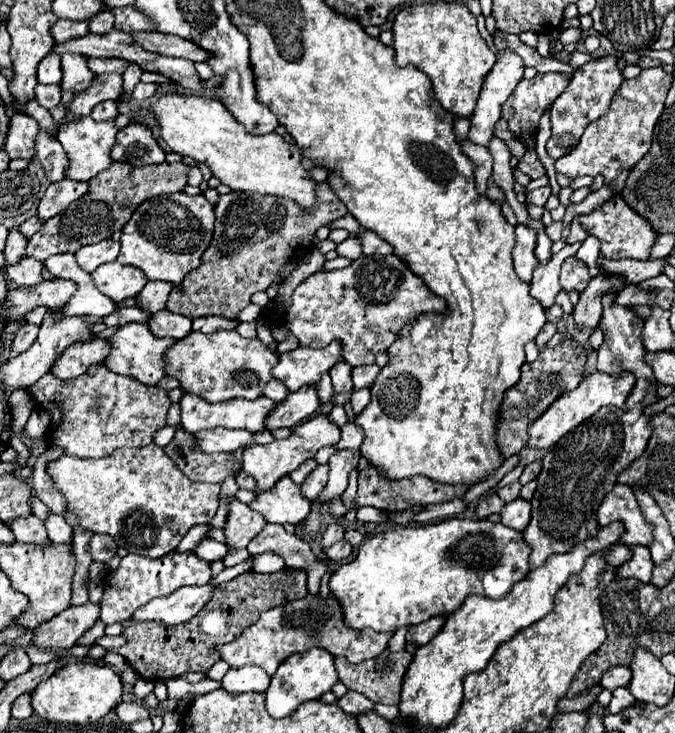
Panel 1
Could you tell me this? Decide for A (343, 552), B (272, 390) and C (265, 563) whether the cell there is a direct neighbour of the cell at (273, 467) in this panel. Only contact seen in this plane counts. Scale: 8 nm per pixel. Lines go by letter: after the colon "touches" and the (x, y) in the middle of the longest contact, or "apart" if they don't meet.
A: apart
B: apart
C: apart

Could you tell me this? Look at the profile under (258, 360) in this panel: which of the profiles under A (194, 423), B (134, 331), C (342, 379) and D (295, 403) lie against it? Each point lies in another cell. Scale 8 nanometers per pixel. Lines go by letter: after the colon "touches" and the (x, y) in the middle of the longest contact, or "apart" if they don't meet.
A: touches (224, 400)
B: touches (165, 357)
C: apart
D: apart

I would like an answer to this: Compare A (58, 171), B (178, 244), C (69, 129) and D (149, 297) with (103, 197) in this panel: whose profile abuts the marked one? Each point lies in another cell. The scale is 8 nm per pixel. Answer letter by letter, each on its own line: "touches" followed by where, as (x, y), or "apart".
A: apart
B: touches (145, 201)
C: touches (101, 171)
D: apart

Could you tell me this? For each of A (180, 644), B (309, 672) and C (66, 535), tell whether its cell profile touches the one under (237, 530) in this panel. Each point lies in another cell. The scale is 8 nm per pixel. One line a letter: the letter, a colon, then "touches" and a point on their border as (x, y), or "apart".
A: apart
B: apart
C: apart

